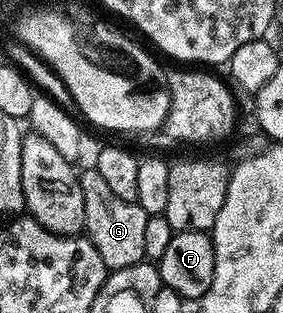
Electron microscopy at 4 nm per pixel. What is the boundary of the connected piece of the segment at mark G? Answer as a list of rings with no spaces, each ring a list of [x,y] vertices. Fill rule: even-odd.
[[[88,167],[80,173],[82,199],[86,203],[84,212],[84,229],[88,240],[94,243],[98,255],[102,255],[105,270],[111,271],[141,264],[145,260],[145,232],[148,213],[135,201],[118,199],[110,186],[104,182],[102,175],[94,167]]]

